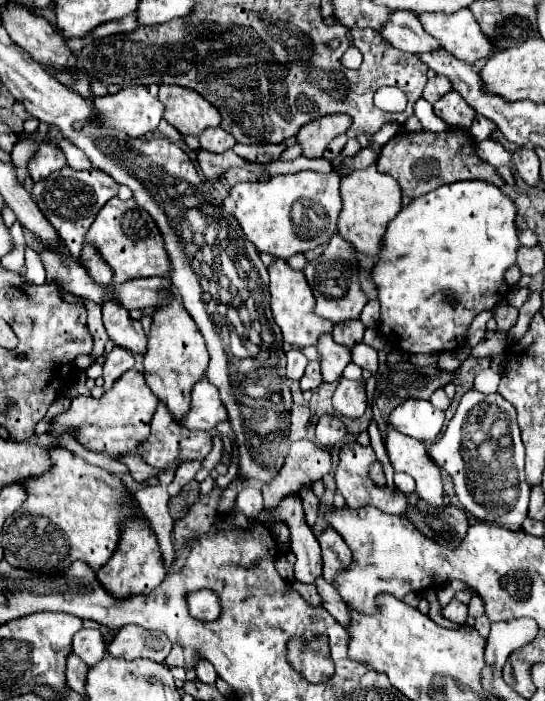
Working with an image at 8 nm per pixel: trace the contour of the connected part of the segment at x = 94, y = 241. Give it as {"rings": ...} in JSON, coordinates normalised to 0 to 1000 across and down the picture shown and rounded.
{"rings":[[[209,281],[206,287],[198,287],[183,298],[161,332],[154,335],[154,347],[169,350],[183,361],[191,375],[206,384],[213,404],[228,404],[250,395],[283,395],[283,392],[301,395],[312,387],[312,375],[308,375],[308,364],[301,364],[294,330],[286,330],[279,312],[250,295],[246,284],[220,287],[217,281]]]}

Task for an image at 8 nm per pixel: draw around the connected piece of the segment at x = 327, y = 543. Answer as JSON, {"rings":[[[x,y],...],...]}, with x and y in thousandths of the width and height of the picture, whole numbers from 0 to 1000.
{"rings":[[[598,755],[583,766],[583,775],[591,783],[591,800],[594,800],[594,817],[591,820],[602,832],[613,832],[617,820],[642,809],[646,786],[613,755]]]}

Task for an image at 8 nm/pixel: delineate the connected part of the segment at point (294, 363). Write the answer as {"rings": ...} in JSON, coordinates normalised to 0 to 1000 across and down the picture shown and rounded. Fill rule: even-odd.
{"rings":[[[532,498],[525,504],[528,509],[528,521],[525,521],[525,538],[528,541],[539,541],[539,544],[550,544],[554,535],[558,535],[558,526],[565,521],[565,512],[558,509],[558,504],[550,498]]]}

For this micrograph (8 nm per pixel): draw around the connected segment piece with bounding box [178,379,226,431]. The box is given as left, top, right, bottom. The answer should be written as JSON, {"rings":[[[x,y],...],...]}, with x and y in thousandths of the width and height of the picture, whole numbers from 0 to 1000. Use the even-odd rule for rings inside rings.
{"rings":[[[367,541],[356,552],[352,552],[352,572],[349,572],[349,583],[338,592],[338,598],[330,598],[327,603],[341,612],[389,612],[400,601],[415,598],[415,586],[411,578],[404,575],[404,563],[396,558],[396,552],[389,546],[382,546],[378,541]]]}

